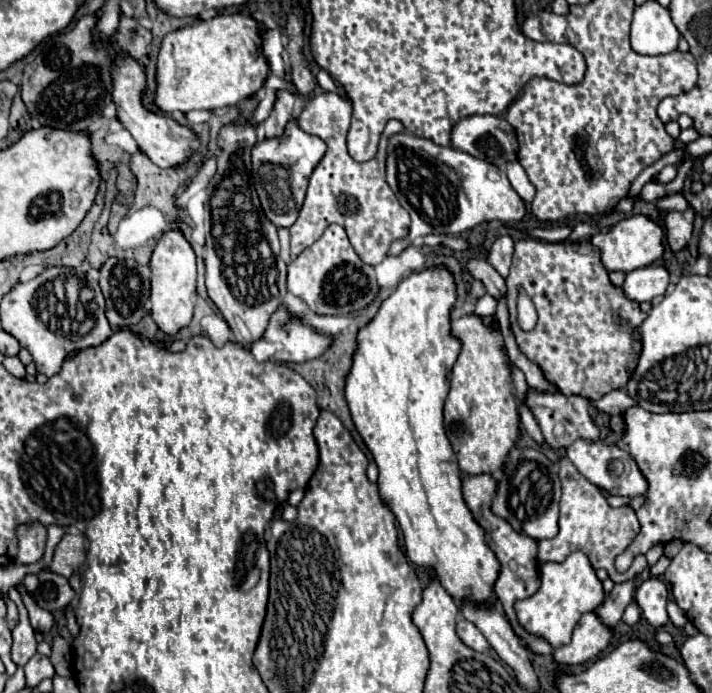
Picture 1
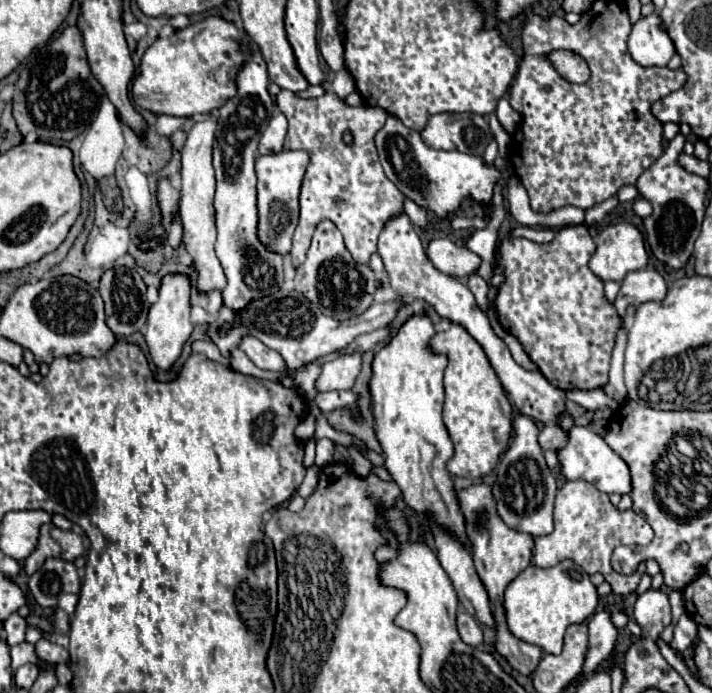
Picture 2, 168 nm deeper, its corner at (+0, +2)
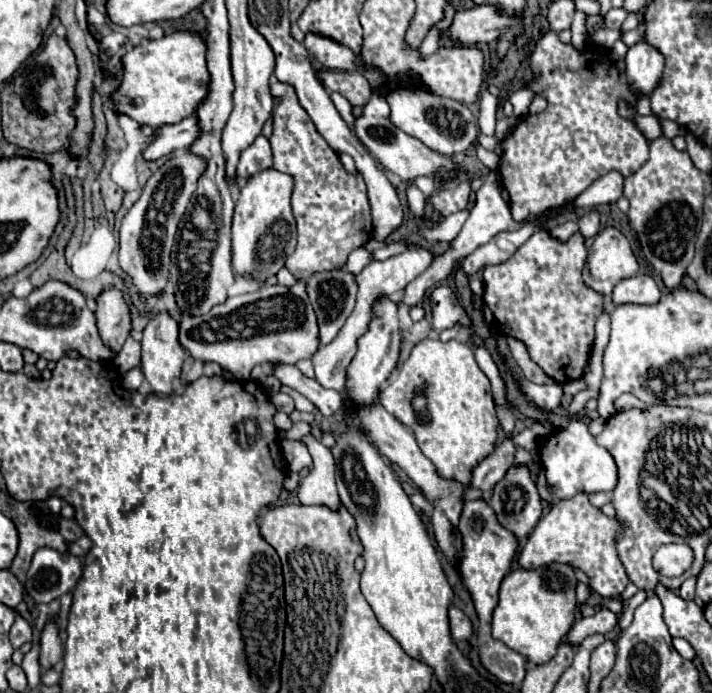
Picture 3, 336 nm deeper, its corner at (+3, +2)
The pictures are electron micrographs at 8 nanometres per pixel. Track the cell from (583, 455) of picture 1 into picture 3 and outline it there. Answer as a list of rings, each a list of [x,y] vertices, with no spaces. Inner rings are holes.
[[[572,419],[566,429],[560,429],[558,433],[554,431],[544,443],[540,443],[540,461],[546,469],[546,477],[556,499],[570,499],[580,491],[614,491],[618,483],[618,467],[612,455],[596,443],[586,423],[578,419]]]

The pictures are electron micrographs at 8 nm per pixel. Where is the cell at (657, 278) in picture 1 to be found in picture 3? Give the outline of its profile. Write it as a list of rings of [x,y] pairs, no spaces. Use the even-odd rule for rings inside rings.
[[[650,275],[626,277],[612,291],[612,301],[616,305],[624,305],[624,303],[652,305],[658,303],[658,299],[660,299],[660,289]]]

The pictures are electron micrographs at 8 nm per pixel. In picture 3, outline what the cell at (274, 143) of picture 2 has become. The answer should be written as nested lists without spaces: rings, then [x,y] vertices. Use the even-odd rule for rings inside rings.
[[[258,135],[256,141],[242,151],[240,155],[240,163],[238,163],[238,173],[236,173],[236,181],[242,183],[246,177],[254,175],[256,171],[268,169],[272,167],[272,147],[270,147],[270,139],[264,135]]]

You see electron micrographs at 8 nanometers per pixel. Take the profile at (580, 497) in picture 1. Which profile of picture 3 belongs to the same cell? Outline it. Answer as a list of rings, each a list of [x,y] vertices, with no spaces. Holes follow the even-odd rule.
[[[576,493],[570,499],[554,503],[540,519],[532,535],[528,537],[518,563],[524,569],[538,569],[548,563],[568,563],[582,569],[590,577],[592,591],[602,597],[620,597],[626,585],[630,583],[618,553],[616,553],[616,535],[620,533],[620,523],[616,517],[606,517],[598,507],[590,503],[588,493]]]

